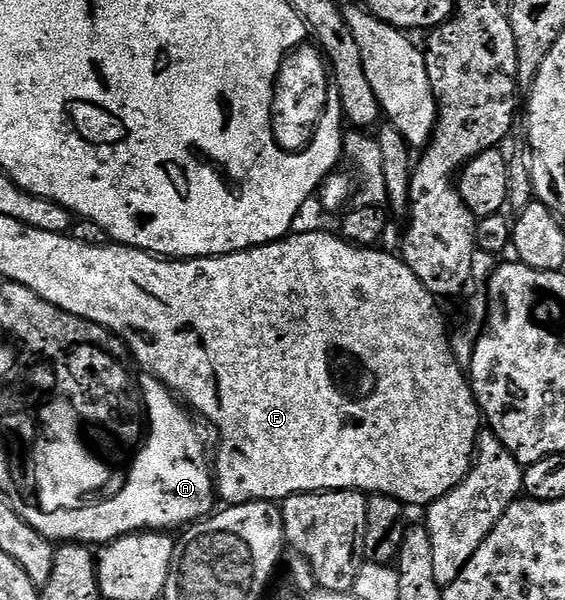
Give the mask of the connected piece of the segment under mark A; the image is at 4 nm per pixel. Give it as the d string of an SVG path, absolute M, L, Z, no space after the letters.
M180 405L173 407L172 421L157 420L153 424L155 435L151 454L138 466L139 473L134 475L128 491L120 493L120 498L109 496L108 505L93 503L84 511L74 511L74 515L43 516L39 511L32 511L27 514L27 521L53 543L103 547L128 533L168 531L171 525L183 526L209 516L214 509L214 473L210 468L210 457L204 454L200 433L188 418L189 410Z

